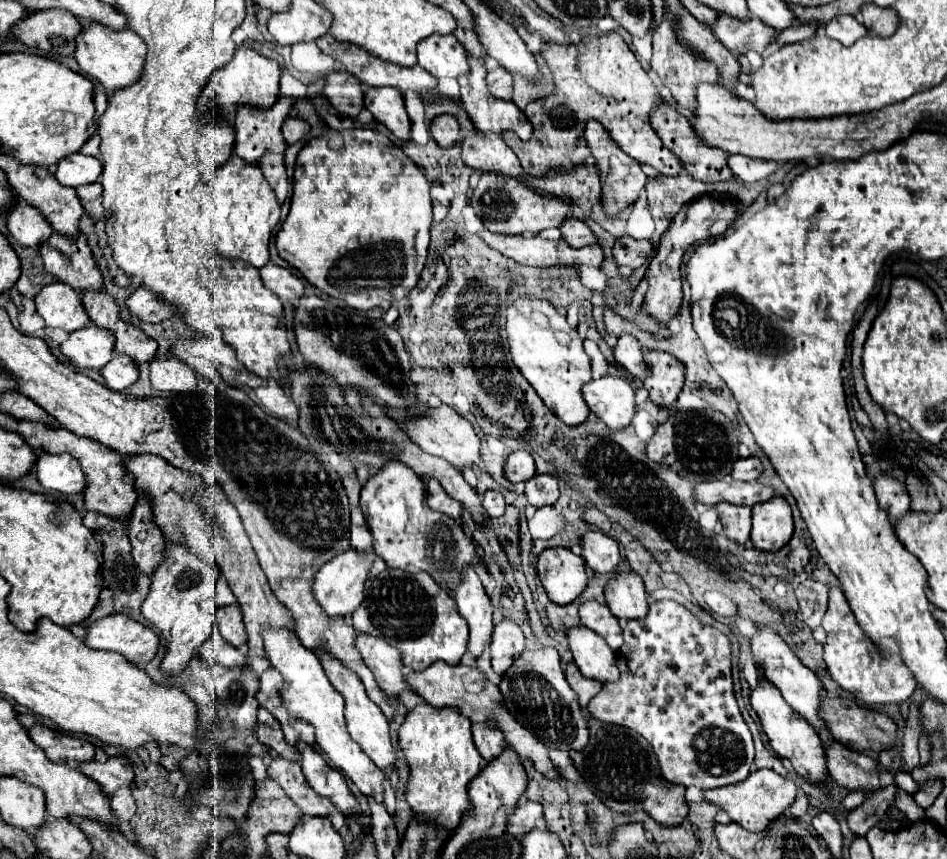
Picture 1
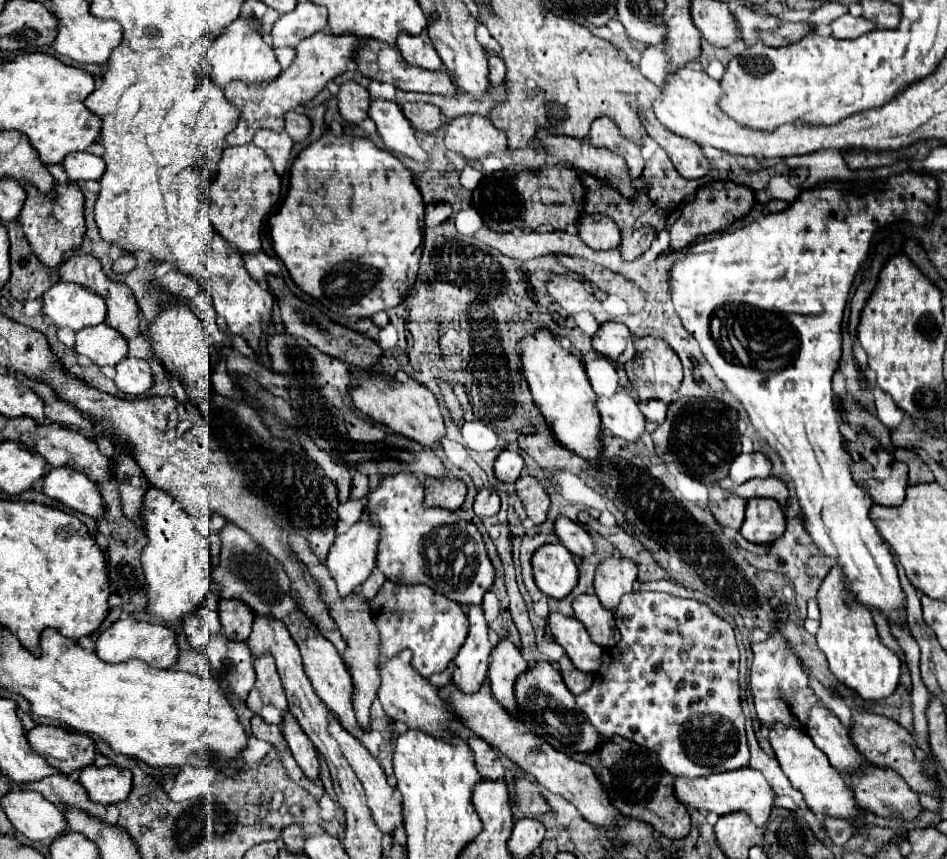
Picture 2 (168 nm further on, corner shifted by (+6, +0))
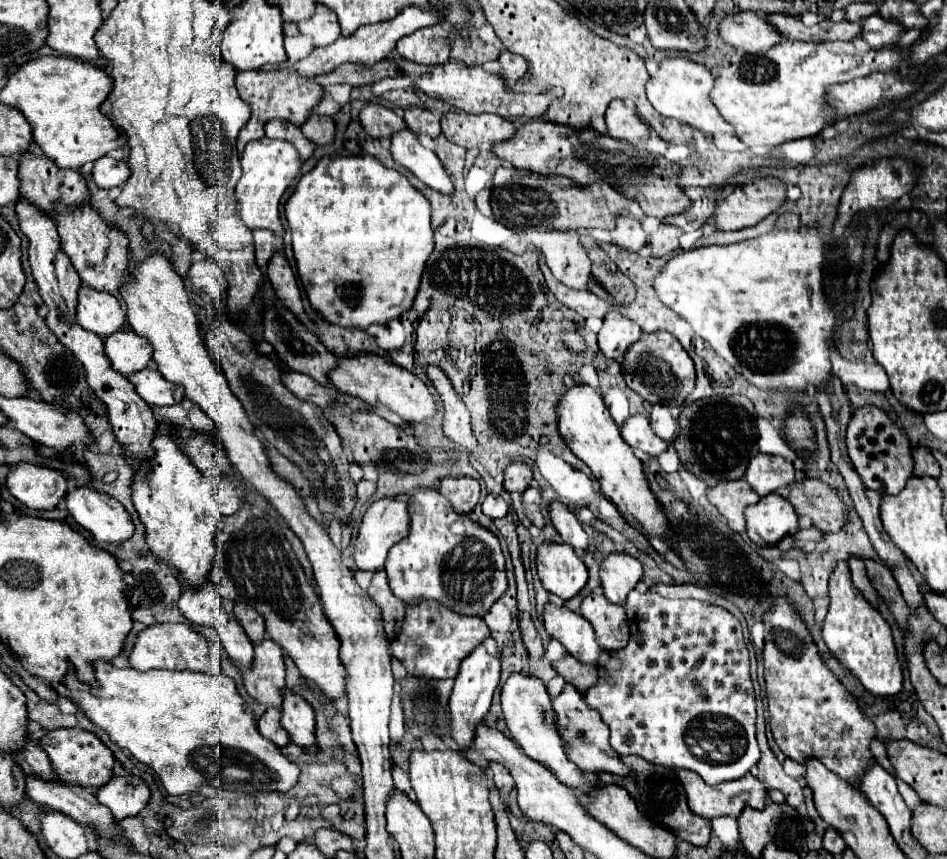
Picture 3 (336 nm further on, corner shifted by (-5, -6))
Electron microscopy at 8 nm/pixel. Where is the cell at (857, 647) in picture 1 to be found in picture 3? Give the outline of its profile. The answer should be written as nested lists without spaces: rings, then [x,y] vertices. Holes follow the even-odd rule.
[[[845,561],[837,565],[829,579],[829,599],[829,613],[823,623],[823,641],[829,647],[829,651],[845,669],[849,669],[851,675],[855,675],[861,681],[861,685],[869,693],[879,697],[897,695],[903,689],[903,667],[897,659],[891,627],[853,585],[851,571]]]

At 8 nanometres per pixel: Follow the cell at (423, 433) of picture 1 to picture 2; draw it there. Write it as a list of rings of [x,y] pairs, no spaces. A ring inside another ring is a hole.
[[[380,375],[360,381],[354,379],[354,391],[350,391],[350,395],[354,397],[354,405],[358,405],[358,409],[364,415],[370,415],[376,423],[386,425],[394,433],[406,435],[408,439],[414,439],[424,447],[432,447],[434,443],[440,443],[440,439],[446,433],[444,419],[434,393],[414,379],[396,381],[396,379],[384,379]]]

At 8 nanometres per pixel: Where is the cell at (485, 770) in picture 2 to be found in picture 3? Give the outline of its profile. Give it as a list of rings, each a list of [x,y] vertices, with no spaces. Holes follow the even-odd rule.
[[[489,763],[489,773],[491,773],[493,783],[497,785],[497,789],[501,789],[505,793],[509,793],[513,789],[513,777],[505,767],[501,767],[497,763]]]

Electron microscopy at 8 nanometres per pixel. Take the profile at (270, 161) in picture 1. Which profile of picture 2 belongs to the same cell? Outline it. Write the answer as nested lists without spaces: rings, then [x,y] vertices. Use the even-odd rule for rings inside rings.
[[[262,129],[262,131],[258,131],[258,135],[254,135],[254,143],[270,155],[276,171],[286,169],[286,163],[288,163],[292,145],[294,145],[294,141],[290,139],[290,135],[286,135],[286,131],[276,133],[276,131]]]

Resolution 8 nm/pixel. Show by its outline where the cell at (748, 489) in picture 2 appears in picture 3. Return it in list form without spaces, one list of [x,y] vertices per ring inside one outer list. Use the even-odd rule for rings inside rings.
[[[805,477],[805,483],[793,483],[787,499],[793,503],[799,517],[809,517],[813,527],[821,533],[841,529],[847,519],[847,511],[839,495],[823,481]]]

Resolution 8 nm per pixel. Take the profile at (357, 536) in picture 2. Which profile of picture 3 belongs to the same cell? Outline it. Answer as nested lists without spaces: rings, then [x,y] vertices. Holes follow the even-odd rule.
[[[383,499],[383,501],[371,503],[367,513],[363,515],[363,521],[359,525],[359,535],[353,545],[353,559],[357,569],[371,571],[371,573],[383,569],[391,545],[401,541],[401,537],[409,533],[409,515],[405,513],[405,505],[407,501],[401,501],[401,499]]]

